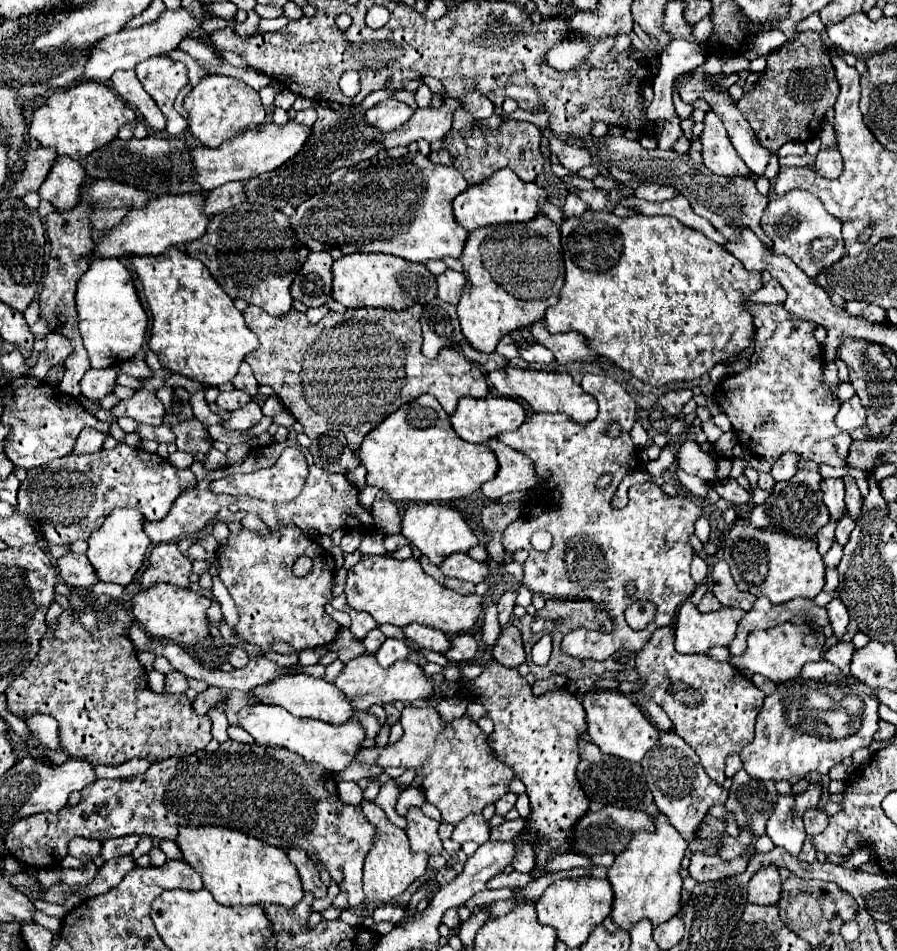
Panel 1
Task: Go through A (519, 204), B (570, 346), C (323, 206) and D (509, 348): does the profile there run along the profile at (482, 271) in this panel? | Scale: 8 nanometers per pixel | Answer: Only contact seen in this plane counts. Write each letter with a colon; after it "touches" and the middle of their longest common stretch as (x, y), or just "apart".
A: touches (504, 223)
B: touches (534, 323)
C: touches (464, 244)
D: touches (499, 341)

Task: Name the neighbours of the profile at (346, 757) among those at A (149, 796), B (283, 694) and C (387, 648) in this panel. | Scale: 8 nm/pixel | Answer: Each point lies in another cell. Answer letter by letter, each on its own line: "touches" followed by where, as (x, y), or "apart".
A: touches (296, 754)
B: touches (305, 717)
C: apart

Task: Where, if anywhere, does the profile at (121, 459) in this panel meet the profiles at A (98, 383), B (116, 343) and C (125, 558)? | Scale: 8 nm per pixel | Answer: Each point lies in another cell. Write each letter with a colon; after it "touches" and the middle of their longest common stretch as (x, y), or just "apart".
A: apart
B: apart
C: touches (112, 511)

